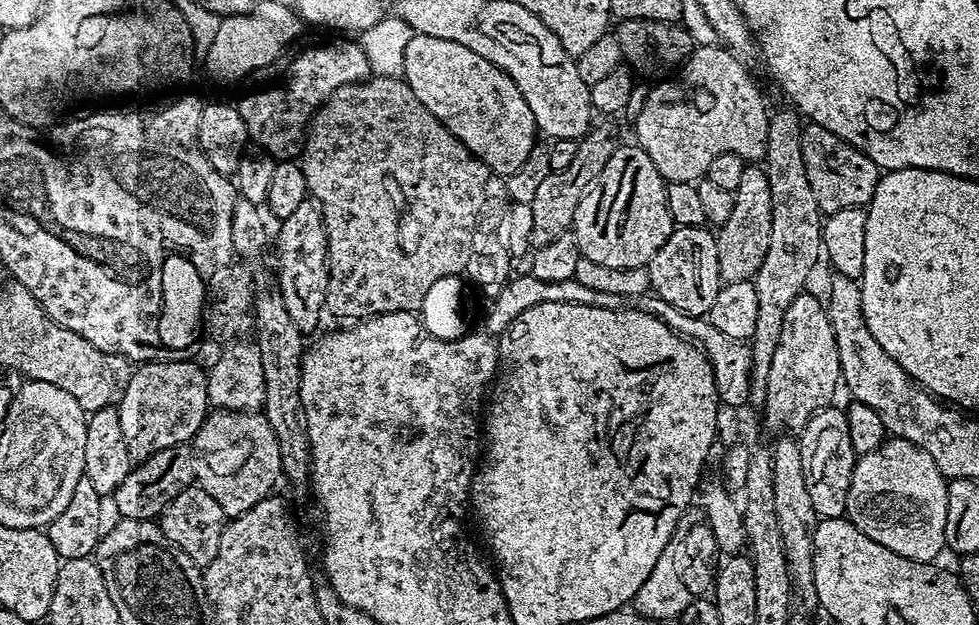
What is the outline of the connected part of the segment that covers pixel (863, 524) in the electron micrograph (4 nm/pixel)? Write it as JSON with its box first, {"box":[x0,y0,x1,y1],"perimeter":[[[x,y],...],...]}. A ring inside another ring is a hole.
{"box":[846,438,949,564],"perimeter":[[[888,438],[884,443],[878,446],[878,450],[872,450],[870,454],[859,457],[856,464],[853,466],[853,474],[850,478],[849,492],[846,498],[846,519],[855,526],[858,530],[862,530],[862,534],[866,534],[866,538],[870,538],[874,542],[878,542],[882,546],[886,546],[886,550],[890,550],[894,554],[898,554],[902,558],[907,560],[916,560],[920,564],[926,564],[935,561],[936,555],[940,551],[945,551],[946,545],[944,540],[944,531],[946,530],[946,518],[947,518],[947,488],[949,481],[945,479],[945,476],[938,468],[938,465],[926,450],[920,449],[916,445],[912,445],[910,441],[906,441],[903,438]]]}

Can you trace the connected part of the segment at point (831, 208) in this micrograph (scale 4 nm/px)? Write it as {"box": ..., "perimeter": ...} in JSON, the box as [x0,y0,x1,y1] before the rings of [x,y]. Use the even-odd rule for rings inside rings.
{"box":[800,122,882,213],"perimeter":[[[811,122],[803,125],[800,137],[806,182],[810,182],[810,190],[814,190],[814,202],[818,202],[821,213],[864,208],[872,201],[882,170],[870,157],[830,134],[830,130]]]}

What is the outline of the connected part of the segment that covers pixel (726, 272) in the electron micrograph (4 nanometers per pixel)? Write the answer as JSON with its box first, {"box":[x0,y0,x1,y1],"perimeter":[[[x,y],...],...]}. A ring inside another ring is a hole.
{"box":[715,166,770,284],"perimeter":[[[745,166],[742,179],[734,192],[734,211],[725,224],[715,233],[718,246],[718,270],[724,284],[752,280],[758,274],[762,262],[766,262],[766,250],[770,250],[770,182],[763,167]]]}

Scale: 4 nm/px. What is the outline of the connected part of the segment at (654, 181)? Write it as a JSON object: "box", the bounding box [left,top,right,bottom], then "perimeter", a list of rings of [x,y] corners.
{"box":[570,143,674,268],"perimeter":[[[635,143],[618,146],[614,154],[610,154],[610,162],[598,174],[598,178],[588,187],[584,197],[578,202],[578,210],[574,210],[574,218],[570,235],[576,242],[576,248],[583,259],[598,262],[598,266],[614,266],[615,268],[642,268],[658,254],[658,250],[670,238],[674,231],[672,215],[666,202],[668,184],[664,176],[654,166],[654,162],[646,155],[644,149]]]}

